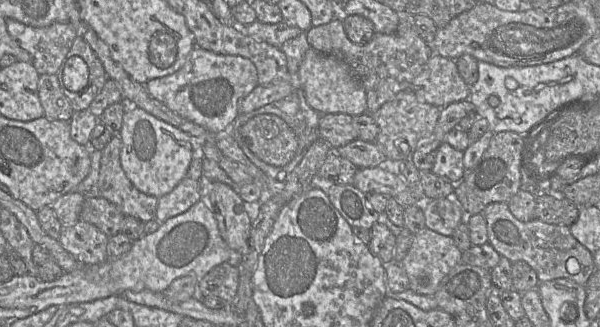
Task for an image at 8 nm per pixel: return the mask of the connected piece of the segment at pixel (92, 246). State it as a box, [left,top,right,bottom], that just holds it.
[59,220,109,264]

